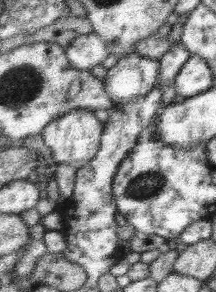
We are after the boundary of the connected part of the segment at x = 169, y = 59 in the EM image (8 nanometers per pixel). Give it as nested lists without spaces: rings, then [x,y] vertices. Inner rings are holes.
[[[179,41],[160,60],[162,62],[161,79],[165,105],[170,105],[182,99],[176,85],[176,80],[192,56],[192,52],[185,46],[185,43]]]

